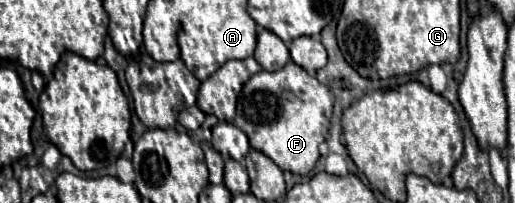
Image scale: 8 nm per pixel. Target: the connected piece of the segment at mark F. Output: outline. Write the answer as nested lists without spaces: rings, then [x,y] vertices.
[[[289,62],[277,72],[261,70],[247,80],[237,100],[233,124],[247,134],[251,148],[267,154],[281,170],[307,176],[319,160],[319,146],[329,134],[333,102],[335,98],[325,84]]]

